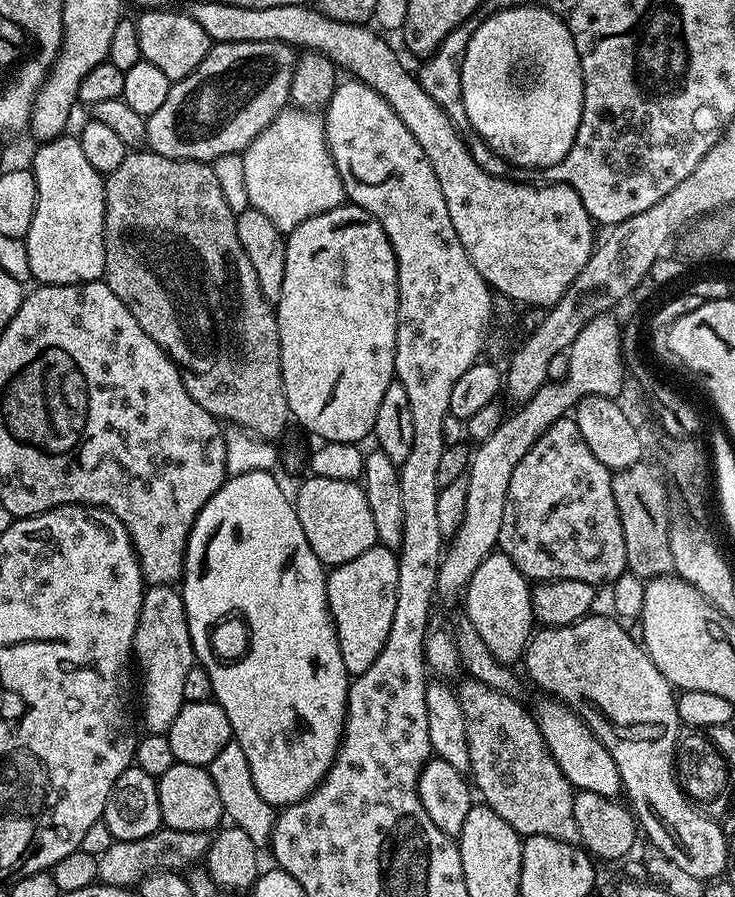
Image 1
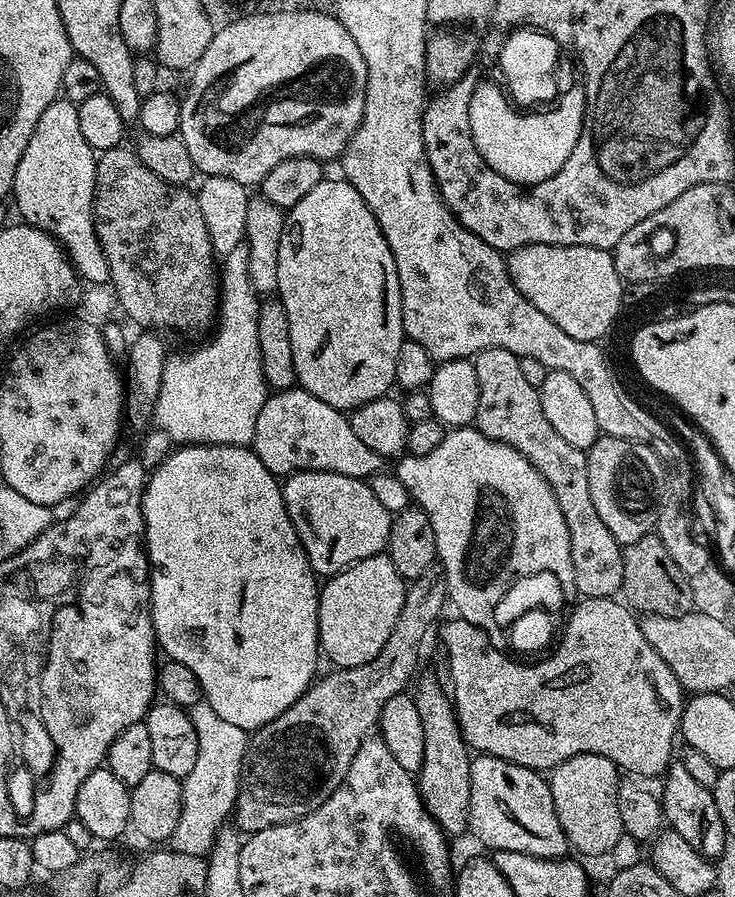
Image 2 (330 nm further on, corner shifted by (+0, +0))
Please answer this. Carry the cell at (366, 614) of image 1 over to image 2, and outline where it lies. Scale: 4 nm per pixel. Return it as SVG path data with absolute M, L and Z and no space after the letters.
M386 554L362 558L356 564L327 577L320 588L318 602L319 651L328 655L336 668L366 666L370 658L378 658L386 638L394 631L394 622L402 614L406 582L394 570L394 562Z

